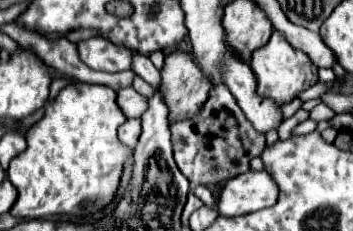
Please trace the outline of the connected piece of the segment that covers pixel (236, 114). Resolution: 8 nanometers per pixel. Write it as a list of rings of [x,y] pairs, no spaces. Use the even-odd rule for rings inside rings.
[[[216,84],[210,90],[210,98],[202,106],[202,110],[186,120],[170,122],[174,160],[180,172],[190,180],[190,184],[216,186],[226,182],[250,168],[250,160],[264,152],[266,140],[256,134],[246,116],[242,114],[236,98],[224,84]]]

